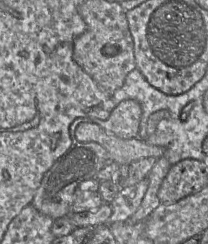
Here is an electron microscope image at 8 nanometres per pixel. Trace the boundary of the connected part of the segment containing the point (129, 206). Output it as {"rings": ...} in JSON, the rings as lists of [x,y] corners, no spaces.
{"rings":[[[148,178],[143,179],[135,185],[121,187],[119,193],[112,200],[112,214],[107,224],[115,222],[127,222],[140,207],[149,187]]]}

